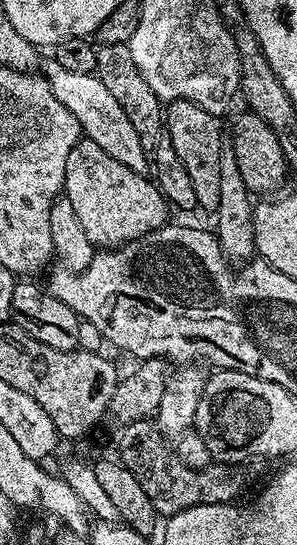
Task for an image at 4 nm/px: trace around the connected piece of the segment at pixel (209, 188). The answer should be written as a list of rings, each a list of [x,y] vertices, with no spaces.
[[[173,101],[165,107],[165,134],[173,141],[173,149],[177,157],[181,157],[181,165],[185,165],[185,173],[189,173],[189,181],[193,181],[193,190],[197,193],[197,201],[202,210],[215,213],[221,198],[221,155],[225,146],[225,131],[219,128],[220,120],[216,116],[205,113],[201,105],[193,105],[193,101]]]

